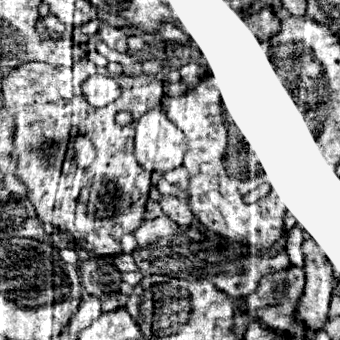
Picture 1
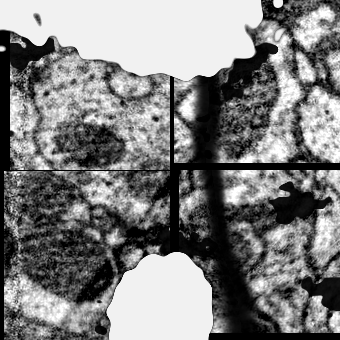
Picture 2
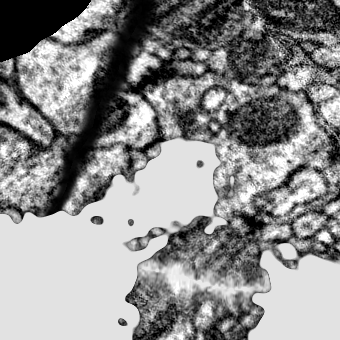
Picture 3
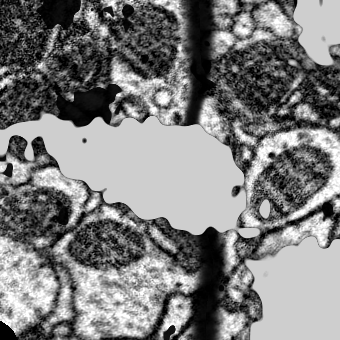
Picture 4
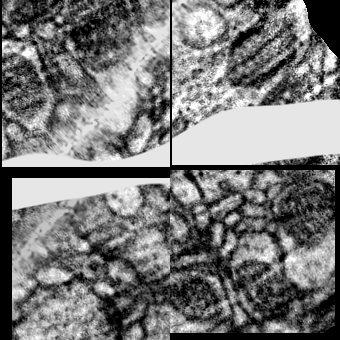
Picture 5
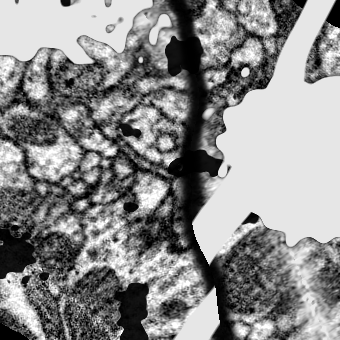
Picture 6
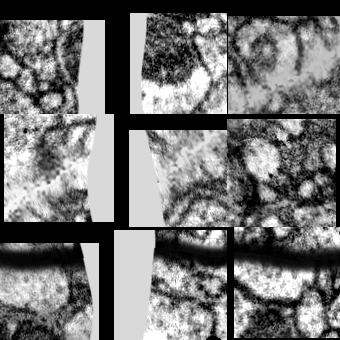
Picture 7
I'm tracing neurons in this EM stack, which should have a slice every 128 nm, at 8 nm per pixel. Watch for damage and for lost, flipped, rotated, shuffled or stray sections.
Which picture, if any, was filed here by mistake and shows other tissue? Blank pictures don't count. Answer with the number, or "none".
none

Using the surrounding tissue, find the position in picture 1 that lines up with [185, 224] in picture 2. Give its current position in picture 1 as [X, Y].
[130, 247]

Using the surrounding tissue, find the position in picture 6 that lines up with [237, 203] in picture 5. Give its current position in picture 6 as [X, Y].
[93, 184]

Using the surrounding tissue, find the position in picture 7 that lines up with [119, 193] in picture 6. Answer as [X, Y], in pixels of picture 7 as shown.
[79, 205]

